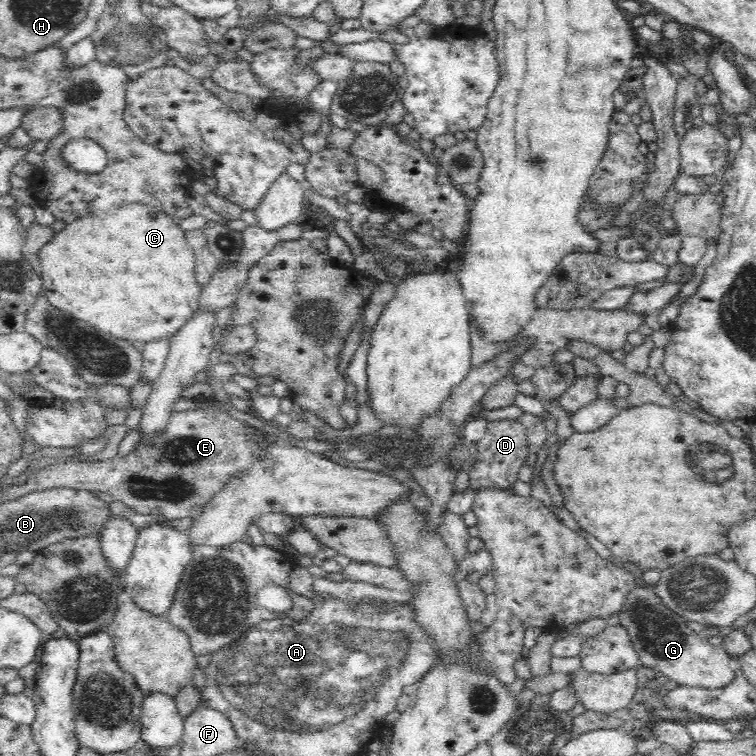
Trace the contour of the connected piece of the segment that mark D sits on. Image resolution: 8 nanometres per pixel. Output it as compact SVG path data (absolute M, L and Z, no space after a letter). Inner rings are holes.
M517 419L487 422L485 435L478 440L478 458L468 471L469 483L478 492L482 488L508 489L518 482L518 472L528 456L528 440L524 425Z

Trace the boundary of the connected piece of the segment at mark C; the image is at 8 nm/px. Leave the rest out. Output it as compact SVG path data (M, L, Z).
M126 204L112 213L92 213L72 222L72 224L66 224L62 232L57 232L52 240L40 249L36 265L41 277L42 294L47 297L52 306L60 308L64 312L70 312L70 316L74 316L78 320L86 320L90 326L110 332L110 334L127 340L129 343L138 342L143 345L146 342L156 342L162 338L169 338L181 326L184 326L184 323L193 318L198 306L200 306L201 292L200 283L196 281L194 251L188 246L185 232L182 231L177 219L148 204Z

